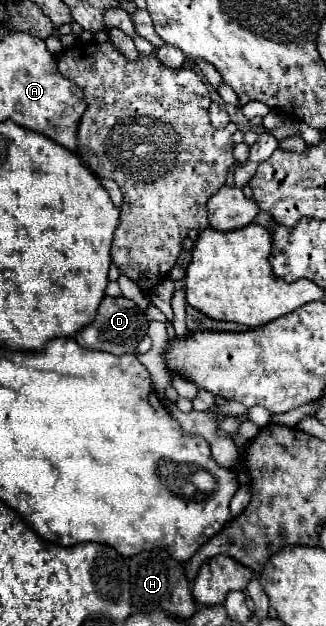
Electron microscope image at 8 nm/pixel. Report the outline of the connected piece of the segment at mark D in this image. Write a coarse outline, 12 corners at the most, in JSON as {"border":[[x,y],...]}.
{"border":[[105,296],[75,340],[115,356],[133,354],[147,334],[129,298]]}

